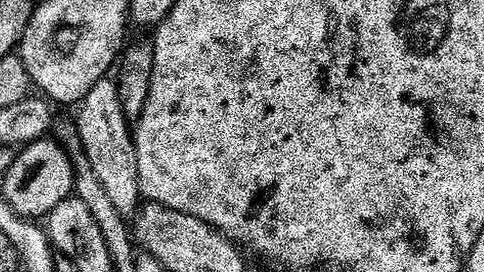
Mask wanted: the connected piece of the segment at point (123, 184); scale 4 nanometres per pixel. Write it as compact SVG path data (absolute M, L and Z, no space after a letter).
M111 77L100 80L80 102L78 111L75 129L94 173L120 215L126 219L134 216L142 198L138 155L130 122L121 107L116 80Z

